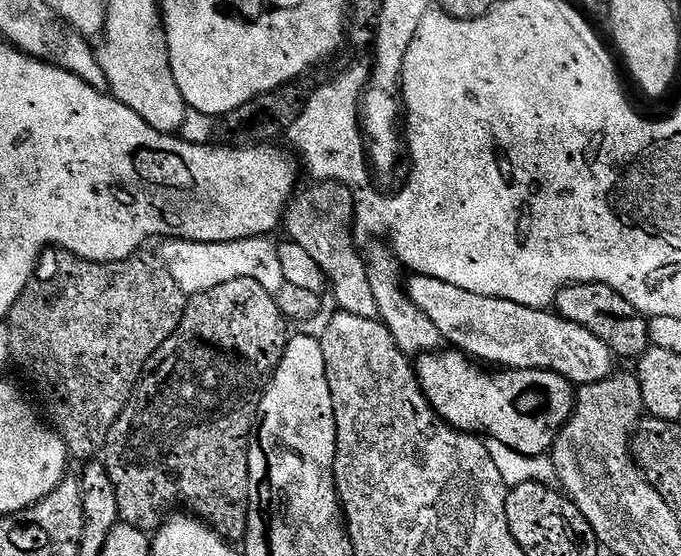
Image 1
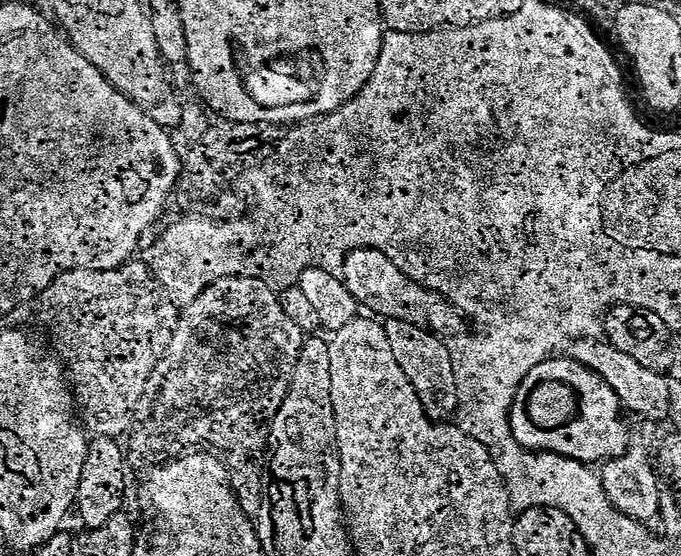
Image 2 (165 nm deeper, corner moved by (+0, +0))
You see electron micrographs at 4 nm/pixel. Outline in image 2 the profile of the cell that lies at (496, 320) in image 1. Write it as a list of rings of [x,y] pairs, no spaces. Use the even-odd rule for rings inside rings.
[[[359,248],[344,259],[342,279],[350,294],[360,303],[361,309],[370,311],[385,321],[401,320],[416,328],[426,328],[441,338],[449,338],[456,332],[458,310],[445,296],[414,282],[386,254],[373,248]]]

